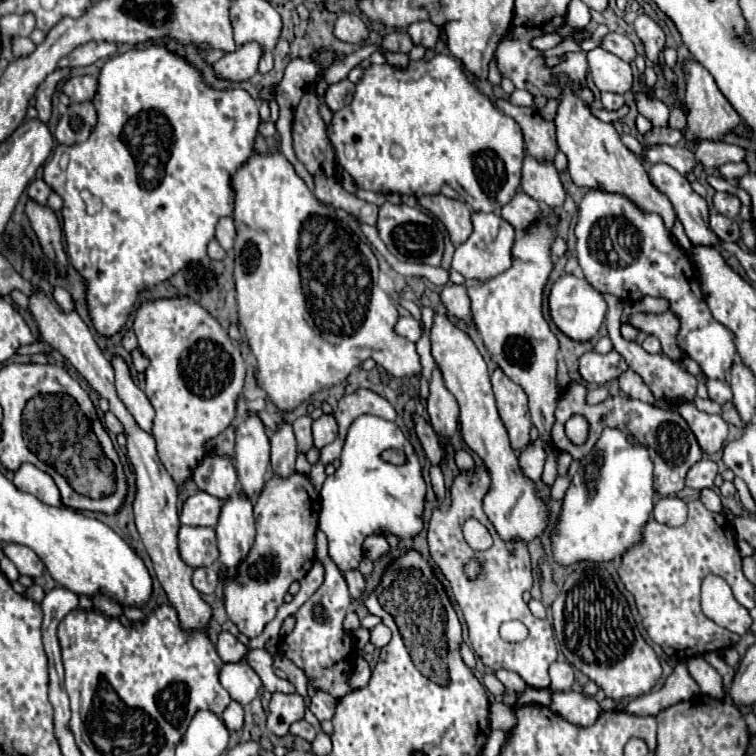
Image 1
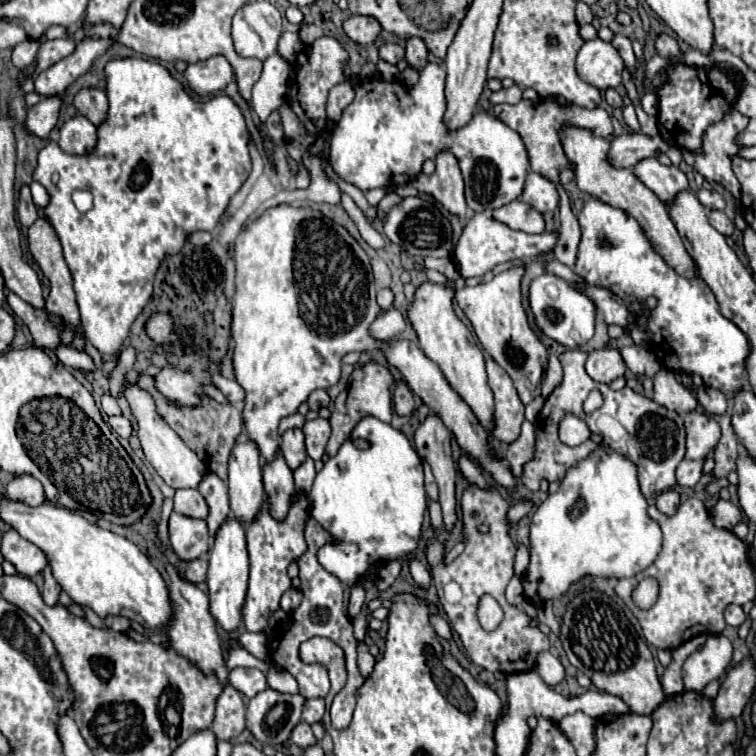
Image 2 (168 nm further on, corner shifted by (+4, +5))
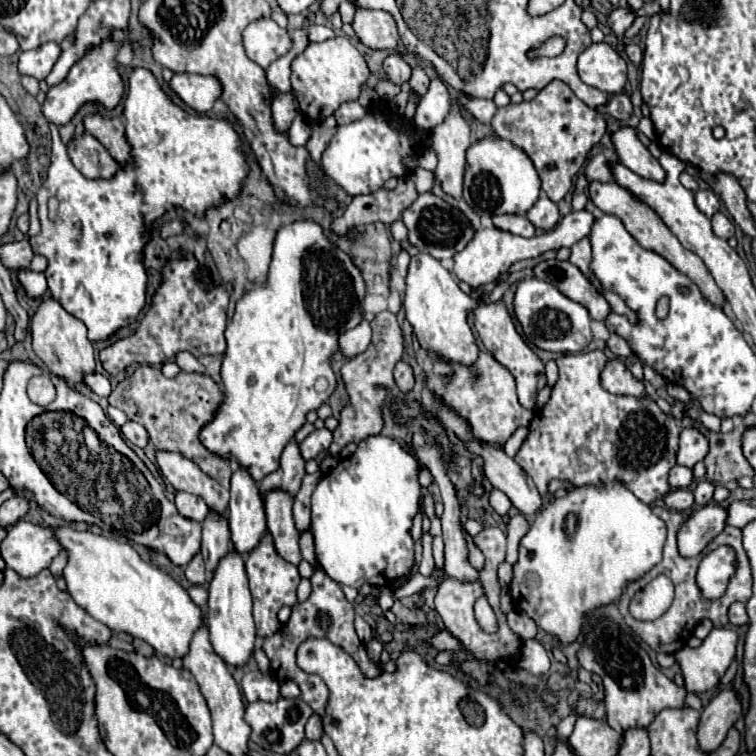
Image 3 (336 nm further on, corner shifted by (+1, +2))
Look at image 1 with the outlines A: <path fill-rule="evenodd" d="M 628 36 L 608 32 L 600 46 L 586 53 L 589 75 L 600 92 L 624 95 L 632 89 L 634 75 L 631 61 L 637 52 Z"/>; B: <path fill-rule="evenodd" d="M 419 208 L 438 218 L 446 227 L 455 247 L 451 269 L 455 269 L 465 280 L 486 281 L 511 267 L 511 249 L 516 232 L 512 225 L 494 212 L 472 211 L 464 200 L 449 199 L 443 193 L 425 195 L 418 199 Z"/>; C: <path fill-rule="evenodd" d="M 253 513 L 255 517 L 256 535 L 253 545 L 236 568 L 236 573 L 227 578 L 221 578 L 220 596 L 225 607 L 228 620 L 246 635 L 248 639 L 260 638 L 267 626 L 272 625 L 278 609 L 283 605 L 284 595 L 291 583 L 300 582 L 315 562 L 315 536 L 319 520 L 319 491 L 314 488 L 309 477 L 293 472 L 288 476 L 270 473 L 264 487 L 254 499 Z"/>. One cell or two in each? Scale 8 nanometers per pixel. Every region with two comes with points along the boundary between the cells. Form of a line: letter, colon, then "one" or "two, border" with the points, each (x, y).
A: two, border (599, 47), (614, 54), (629, 63)
B: two, border (472, 211), (470, 213), (472, 231), (465, 241), (455, 247)
C: one

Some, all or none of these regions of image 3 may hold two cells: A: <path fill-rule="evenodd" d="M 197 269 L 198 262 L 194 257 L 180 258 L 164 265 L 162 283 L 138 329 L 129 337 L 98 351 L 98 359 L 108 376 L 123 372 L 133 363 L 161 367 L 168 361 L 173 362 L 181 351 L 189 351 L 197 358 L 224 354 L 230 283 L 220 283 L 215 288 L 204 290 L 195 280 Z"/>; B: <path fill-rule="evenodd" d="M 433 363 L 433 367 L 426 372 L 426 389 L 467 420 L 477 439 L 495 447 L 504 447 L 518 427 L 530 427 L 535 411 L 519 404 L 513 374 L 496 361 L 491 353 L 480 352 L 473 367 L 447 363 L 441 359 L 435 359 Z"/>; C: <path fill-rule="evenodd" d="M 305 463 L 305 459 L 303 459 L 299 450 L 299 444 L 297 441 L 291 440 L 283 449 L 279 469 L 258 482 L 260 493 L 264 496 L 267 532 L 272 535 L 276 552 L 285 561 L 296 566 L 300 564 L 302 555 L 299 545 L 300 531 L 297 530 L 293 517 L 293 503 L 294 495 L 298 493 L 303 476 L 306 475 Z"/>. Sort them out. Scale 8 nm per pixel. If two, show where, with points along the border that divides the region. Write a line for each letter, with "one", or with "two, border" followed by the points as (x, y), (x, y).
A: one
B: one
C: two, border (262, 494), (271, 488), (280, 488), (293, 496)

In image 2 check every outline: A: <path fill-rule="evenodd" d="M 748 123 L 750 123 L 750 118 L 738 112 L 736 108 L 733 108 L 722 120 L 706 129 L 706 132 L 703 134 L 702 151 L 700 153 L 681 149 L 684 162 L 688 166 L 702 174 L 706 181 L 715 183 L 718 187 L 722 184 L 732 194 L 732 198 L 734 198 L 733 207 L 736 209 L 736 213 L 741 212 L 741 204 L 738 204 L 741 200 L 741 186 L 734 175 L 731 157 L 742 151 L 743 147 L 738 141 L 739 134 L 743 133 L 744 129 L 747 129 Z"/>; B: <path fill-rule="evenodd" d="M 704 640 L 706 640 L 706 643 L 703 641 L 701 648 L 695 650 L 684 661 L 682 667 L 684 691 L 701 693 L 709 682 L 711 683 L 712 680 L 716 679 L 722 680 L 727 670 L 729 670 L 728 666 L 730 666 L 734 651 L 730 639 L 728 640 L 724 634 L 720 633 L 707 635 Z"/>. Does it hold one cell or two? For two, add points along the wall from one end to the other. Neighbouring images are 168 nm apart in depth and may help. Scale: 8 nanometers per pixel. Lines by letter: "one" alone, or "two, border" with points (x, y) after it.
A: one
B: one

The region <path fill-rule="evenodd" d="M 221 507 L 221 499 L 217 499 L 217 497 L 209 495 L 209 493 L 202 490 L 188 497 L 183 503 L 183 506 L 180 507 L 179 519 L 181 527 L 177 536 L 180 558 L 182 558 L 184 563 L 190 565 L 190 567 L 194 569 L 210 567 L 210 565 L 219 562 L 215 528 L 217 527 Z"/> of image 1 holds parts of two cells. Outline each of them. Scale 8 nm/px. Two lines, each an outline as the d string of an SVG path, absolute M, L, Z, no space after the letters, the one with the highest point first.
M200 491L188 497L179 510L181 525L190 527L217 527L222 507L221 499Z
M181 525L177 541L180 558L190 567L210 567L219 562L215 528Z

